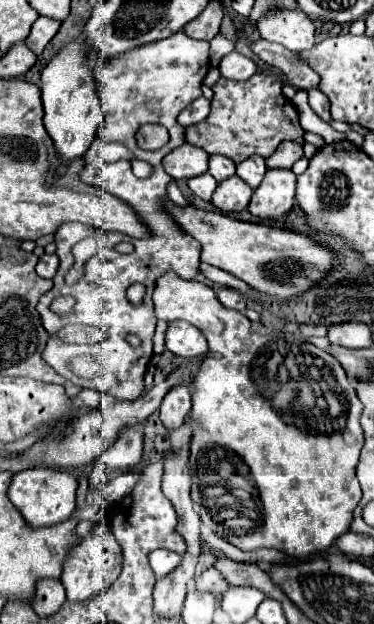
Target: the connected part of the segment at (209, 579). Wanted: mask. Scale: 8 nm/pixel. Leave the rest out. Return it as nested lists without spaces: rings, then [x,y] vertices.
[[[209,568],[199,576],[195,588],[197,590],[209,590],[213,594],[223,594],[227,590],[227,582],[223,580],[223,576],[215,568]]]

